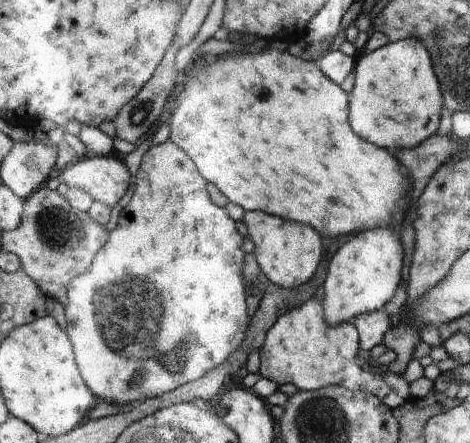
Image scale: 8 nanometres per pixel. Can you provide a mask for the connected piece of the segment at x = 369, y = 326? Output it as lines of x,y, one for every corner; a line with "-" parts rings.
383,309
361,314
353,319
352,323
358,329
360,347
364,350
370,350
375,345
384,343
384,335
391,325

